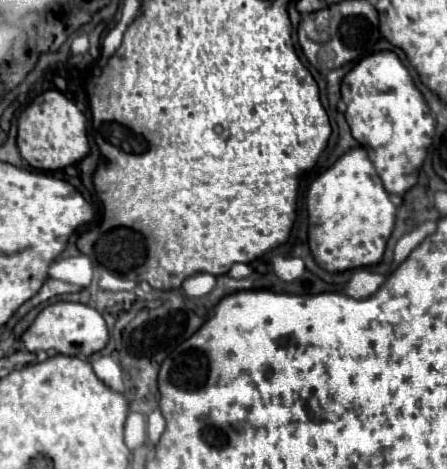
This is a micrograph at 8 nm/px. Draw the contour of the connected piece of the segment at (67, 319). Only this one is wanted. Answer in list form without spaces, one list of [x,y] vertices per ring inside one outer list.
[[[59,301],[53,305],[47,305],[37,319],[33,321],[33,325],[23,333],[23,343],[27,347],[27,351],[37,353],[37,351],[55,351],[61,355],[91,355],[101,351],[107,341],[109,341],[109,329],[107,323],[103,319],[103,315],[83,303],[71,303],[71,301]]]

